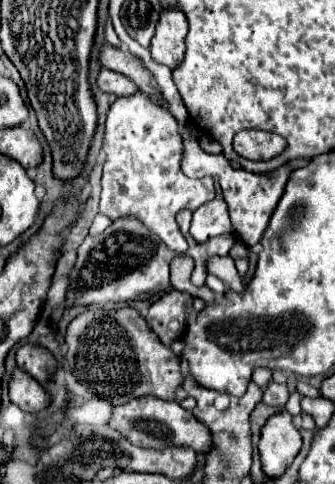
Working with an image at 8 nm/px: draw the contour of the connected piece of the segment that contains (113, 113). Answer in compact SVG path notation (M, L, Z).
M142 92L128 98L116 98L108 110L102 150L106 152L106 162L100 182L100 214L108 216L110 220L136 218L170 250L184 254L188 250L188 242L176 226L176 214L182 208L196 210L212 200L214 180L210 176L188 178L180 170L184 144L176 118L166 108L150 104Z

